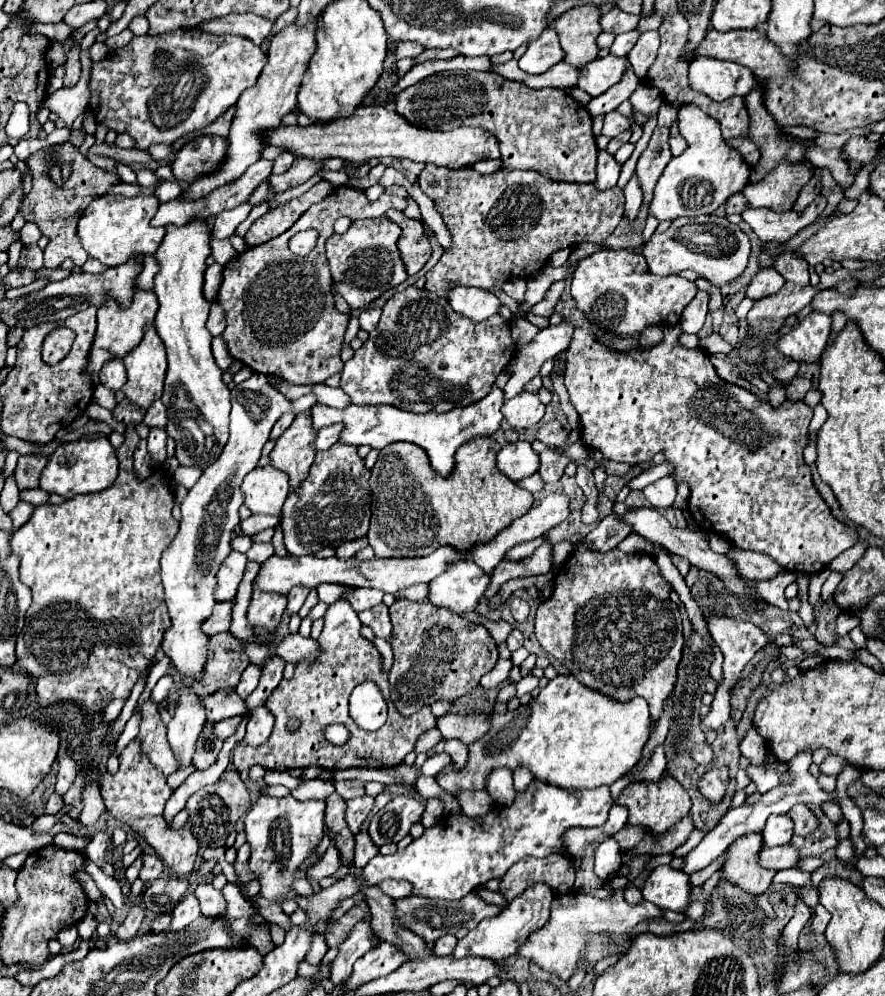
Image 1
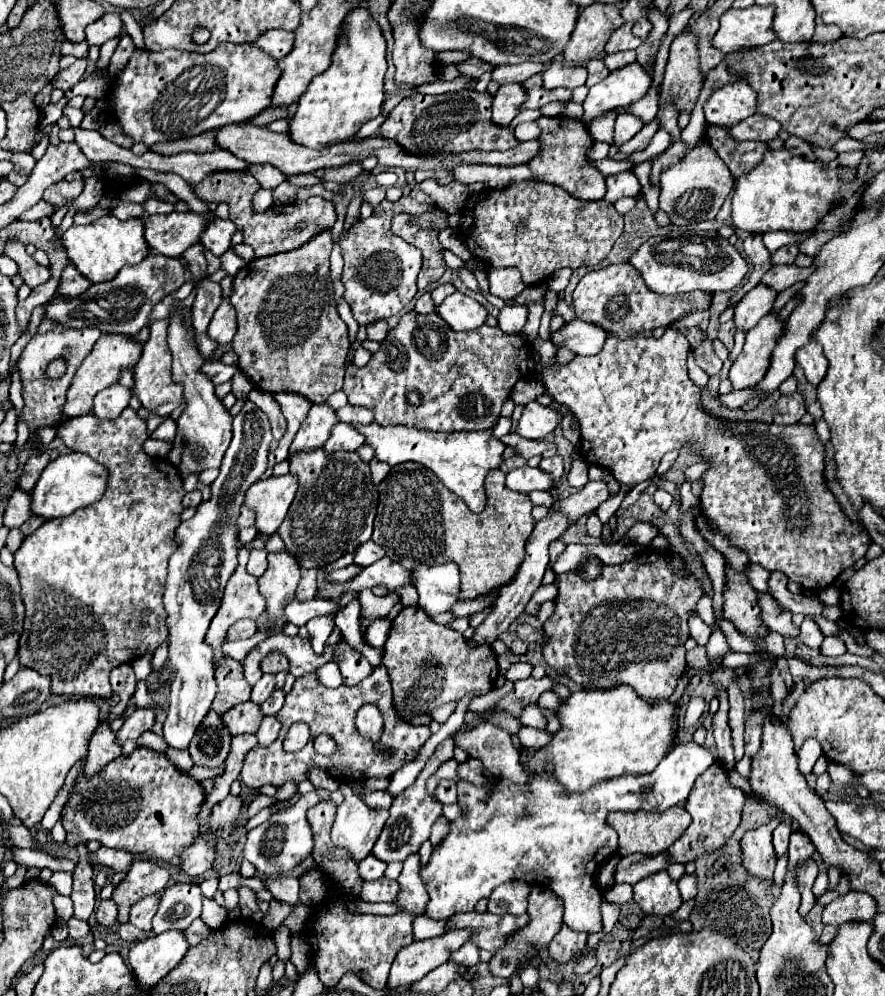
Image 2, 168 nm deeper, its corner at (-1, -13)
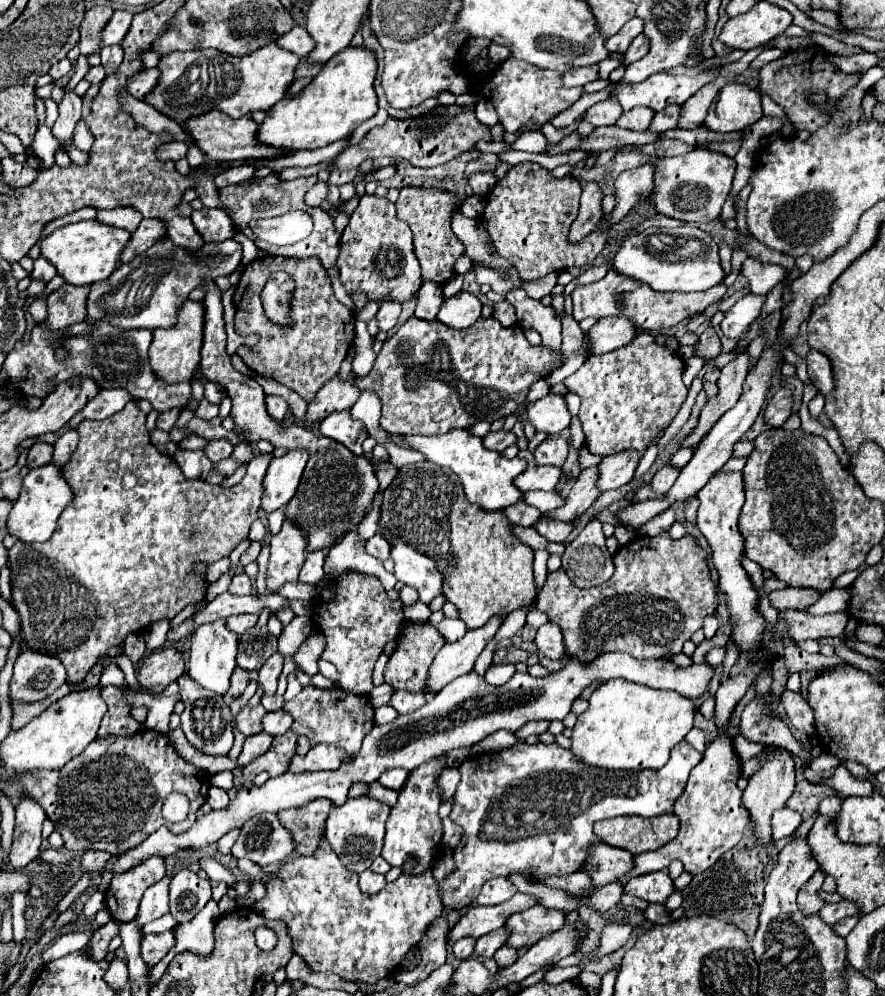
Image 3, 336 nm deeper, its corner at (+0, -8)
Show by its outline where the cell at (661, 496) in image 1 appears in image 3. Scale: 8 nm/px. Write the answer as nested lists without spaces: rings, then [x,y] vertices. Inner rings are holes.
[[[665,465],[663,469],[659,469],[659,471],[655,473],[655,477],[653,477],[653,481],[651,481],[653,489],[655,489],[659,495],[665,495],[665,493],[671,489],[671,485],[675,483],[675,479],[679,477],[679,473],[681,473],[681,469],[677,469],[677,467],[673,467],[673,465]]]

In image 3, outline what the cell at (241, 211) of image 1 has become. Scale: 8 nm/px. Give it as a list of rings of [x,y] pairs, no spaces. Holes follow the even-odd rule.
[[[203,207],[201,211],[193,211],[191,221],[195,225],[195,229],[199,231],[199,235],[203,237],[203,241],[223,241],[235,235],[235,227],[233,221],[229,219],[229,215],[221,209],[207,209]]]

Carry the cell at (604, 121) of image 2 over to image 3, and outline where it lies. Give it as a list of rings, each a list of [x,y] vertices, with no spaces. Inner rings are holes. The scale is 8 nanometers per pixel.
[[[693,149],[681,157],[651,157],[651,163],[653,161],[657,165],[653,203],[661,215],[685,223],[709,223],[721,215],[731,191],[735,159],[707,149]]]

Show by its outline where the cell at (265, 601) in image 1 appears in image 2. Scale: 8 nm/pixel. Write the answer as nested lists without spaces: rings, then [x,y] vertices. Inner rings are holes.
[[[286,550],[268,554],[268,568],[258,578],[258,590],[266,600],[266,618],[270,624],[284,616],[284,606],[294,600],[298,582],[300,566]]]

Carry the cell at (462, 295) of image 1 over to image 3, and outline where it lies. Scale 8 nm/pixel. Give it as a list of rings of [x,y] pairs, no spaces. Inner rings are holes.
[[[461,291],[445,299],[437,313],[437,319],[441,323],[455,327],[455,329],[471,327],[479,317],[481,317],[481,301],[467,291]]]

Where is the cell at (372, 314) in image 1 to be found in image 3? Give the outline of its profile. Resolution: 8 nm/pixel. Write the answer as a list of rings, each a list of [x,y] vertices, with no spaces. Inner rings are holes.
[[[385,301],[381,303],[381,309],[377,313],[377,321],[379,321],[379,329],[381,331],[389,331],[395,327],[397,319],[399,319],[399,313],[401,313],[401,305],[395,303],[395,301]]]

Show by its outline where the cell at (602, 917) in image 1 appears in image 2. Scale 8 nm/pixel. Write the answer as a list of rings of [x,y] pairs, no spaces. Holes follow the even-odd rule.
[[[562,924],[560,932],[552,938],[548,952],[550,958],[554,962],[558,962],[560,966],[566,966],[570,962],[576,962],[582,952],[586,950],[586,940],[588,940],[588,932],[580,932],[580,930],[572,930],[570,926]]]

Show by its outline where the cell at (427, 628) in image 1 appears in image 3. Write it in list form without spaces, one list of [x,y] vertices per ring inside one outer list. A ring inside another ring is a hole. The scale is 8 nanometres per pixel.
[[[403,621],[399,643],[395,653],[389,657],[387,669],[385,669],[385,683],[393,689],[405,689],[413,693],[423,693],[423,687],[427,683],[427,671],[433,661],[433,657],[439,653],[439,649],[445,645],[443,637],[437,633],[437,629],[431,623],[411,623]]]

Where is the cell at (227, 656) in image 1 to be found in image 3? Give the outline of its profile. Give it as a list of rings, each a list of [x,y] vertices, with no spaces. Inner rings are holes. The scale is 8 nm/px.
[[[235,669],[235,673],[233,673],[233,677],[231,677],[231,687],[229,687],[229,691],[225,693],[225,701],[227,703],[233,703],[237,697],[241,697],[243,695],[243,691],[245,691],[245,687],[249,685],[249,675],[247,675],[247,671],[243,671],[243,669]]]

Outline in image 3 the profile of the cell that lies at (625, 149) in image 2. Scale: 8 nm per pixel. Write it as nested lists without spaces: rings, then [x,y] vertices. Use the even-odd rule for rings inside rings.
[[[669,105],[667,109],[655,113],[653,123],[651,123],[649,129],[651,129],[651,131],[657,131],[657,133],[675,129],[677,123],[679,123],[679,111],[681,111],[681,105]]]

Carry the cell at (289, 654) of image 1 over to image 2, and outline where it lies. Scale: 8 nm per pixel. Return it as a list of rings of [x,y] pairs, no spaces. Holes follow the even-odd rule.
[[[268,654],[262,660],[262,672],[268,672],[268,674],[288,672],[288,658],[282,654]]]

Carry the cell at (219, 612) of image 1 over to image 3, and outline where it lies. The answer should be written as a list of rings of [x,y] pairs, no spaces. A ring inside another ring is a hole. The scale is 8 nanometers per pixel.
[[[249,613],[233,615],[233,617],[227,617],[227,619],[225,619],[227,629],[231,629],[233,633],[243,633],[245,629],[249,629],[249,627],[255,625],[255,623],[257,623],[257,615],[249,615]]]

